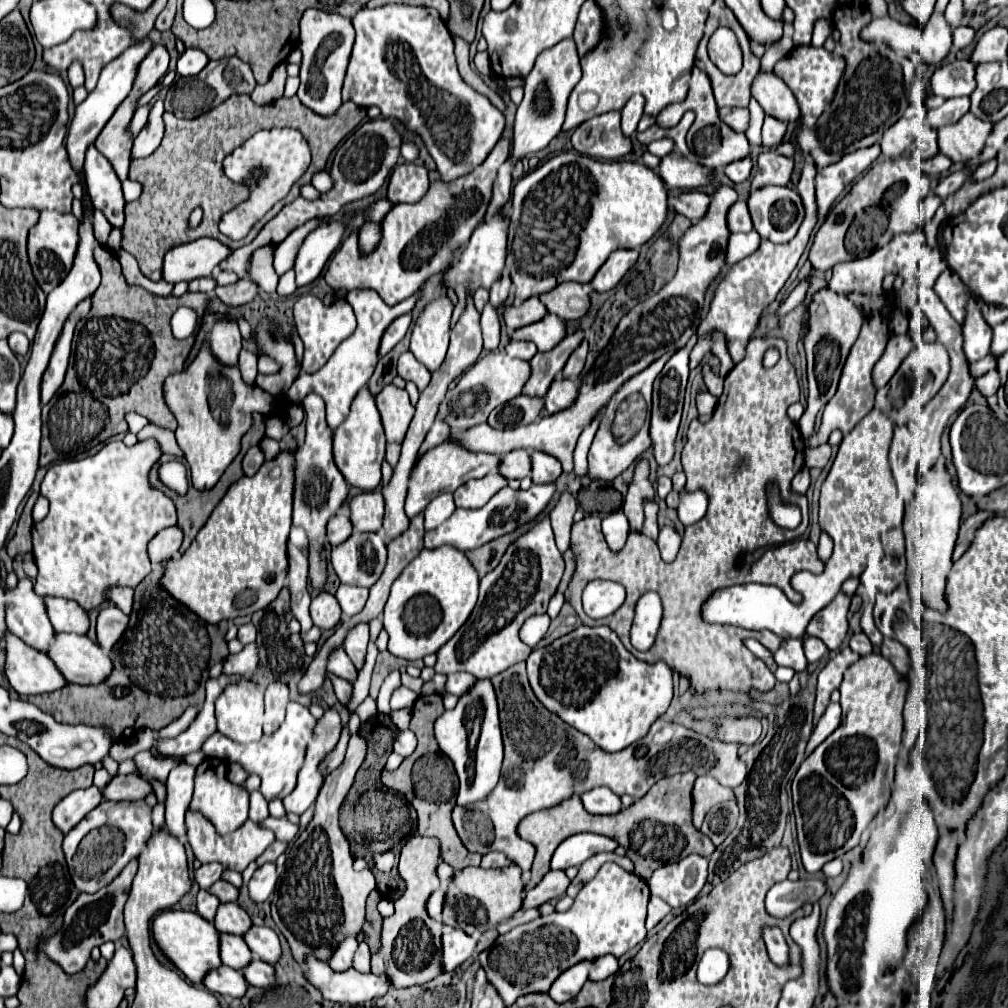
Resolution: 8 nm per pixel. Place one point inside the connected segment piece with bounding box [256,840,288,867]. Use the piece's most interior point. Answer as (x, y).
(277, 848)

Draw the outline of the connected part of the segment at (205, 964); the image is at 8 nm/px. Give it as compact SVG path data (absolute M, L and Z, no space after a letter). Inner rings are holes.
M165 910L153 920L153 938L163 950L163 954L197 986L203 984L205 972L221 966L219 956L219 936L213 922L197 916L197 912Z

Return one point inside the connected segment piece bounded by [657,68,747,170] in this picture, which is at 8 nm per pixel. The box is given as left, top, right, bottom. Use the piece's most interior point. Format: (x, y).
(712, 142)

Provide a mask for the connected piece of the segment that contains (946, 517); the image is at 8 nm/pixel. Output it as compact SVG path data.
M941 456L937 464L929 470L929 474L925 474L923 480L919 482L913 498L913 508L909 508L907 516L903 518L909 566L919 576L925 604L937 610L945 610L943 590L945 590L947 572L953 564L951 556L957 542L959 522L961 522L961 500L951 482L951 474L947 472L945 458Z

